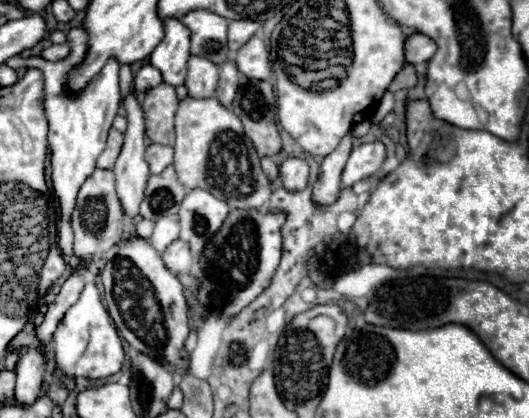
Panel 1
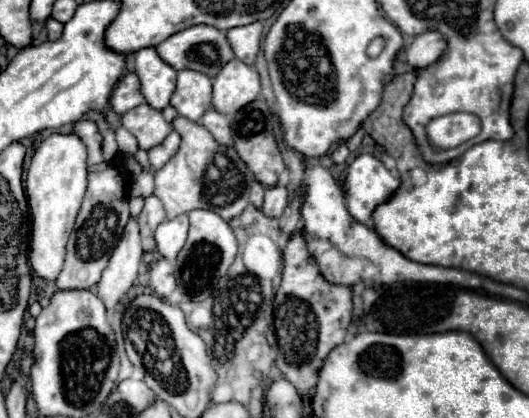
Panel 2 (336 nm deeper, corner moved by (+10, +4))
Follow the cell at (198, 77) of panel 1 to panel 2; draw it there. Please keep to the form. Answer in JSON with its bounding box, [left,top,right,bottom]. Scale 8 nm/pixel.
[170,70,212,122]

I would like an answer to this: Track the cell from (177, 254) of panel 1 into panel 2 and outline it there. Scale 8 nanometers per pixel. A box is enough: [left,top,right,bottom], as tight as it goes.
[150,258,176,298]

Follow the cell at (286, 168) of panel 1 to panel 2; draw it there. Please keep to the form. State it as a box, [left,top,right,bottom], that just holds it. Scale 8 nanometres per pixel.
[262,184,288,218]

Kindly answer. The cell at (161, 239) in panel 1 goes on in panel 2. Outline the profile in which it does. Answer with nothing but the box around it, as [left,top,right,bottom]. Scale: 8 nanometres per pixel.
[154,216,188,260]

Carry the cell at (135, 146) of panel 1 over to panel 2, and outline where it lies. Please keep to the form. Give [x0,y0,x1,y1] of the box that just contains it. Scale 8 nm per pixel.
[98,216,144,310]

